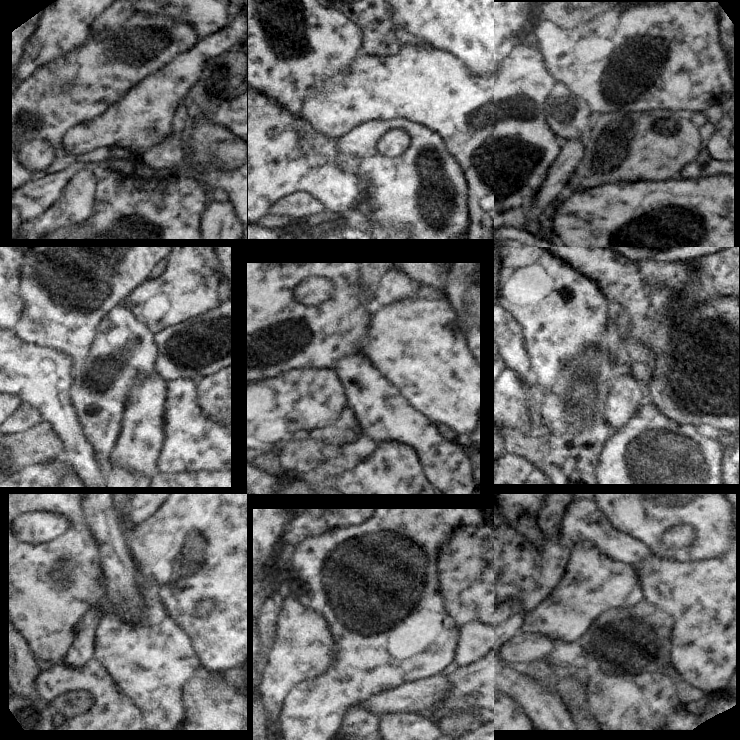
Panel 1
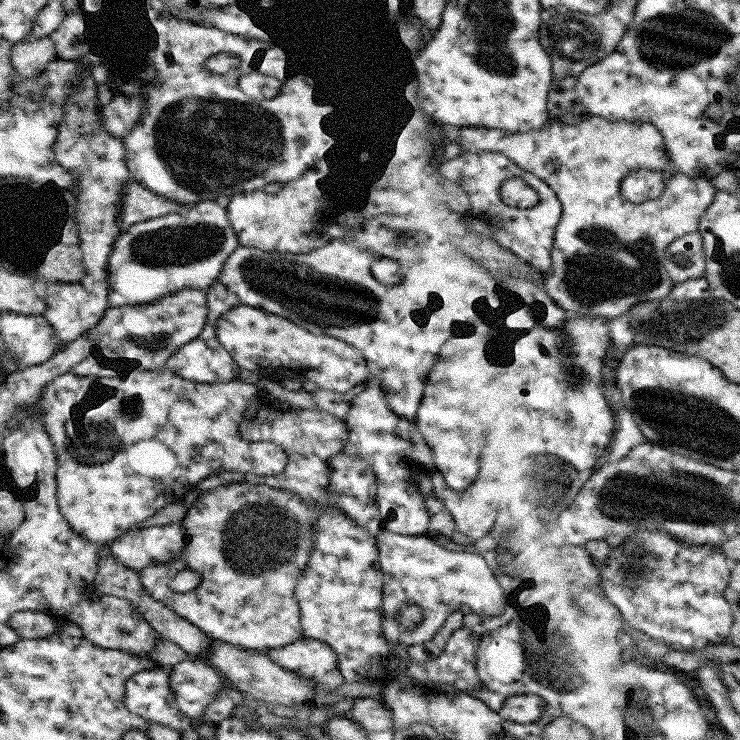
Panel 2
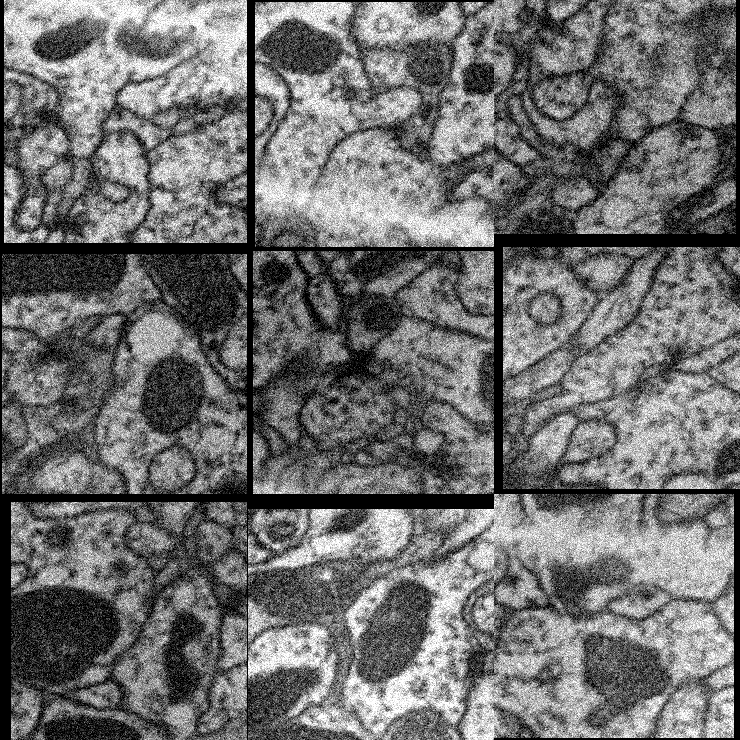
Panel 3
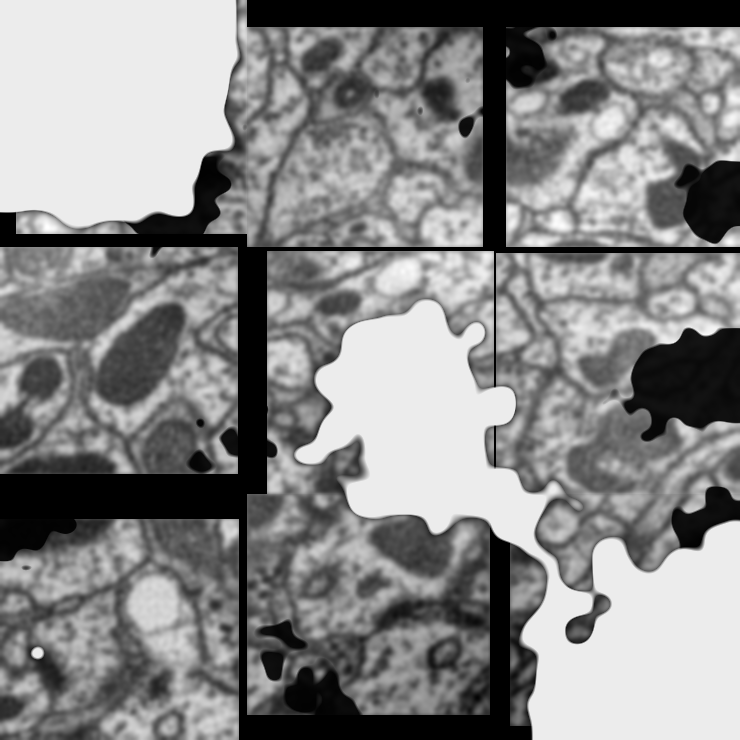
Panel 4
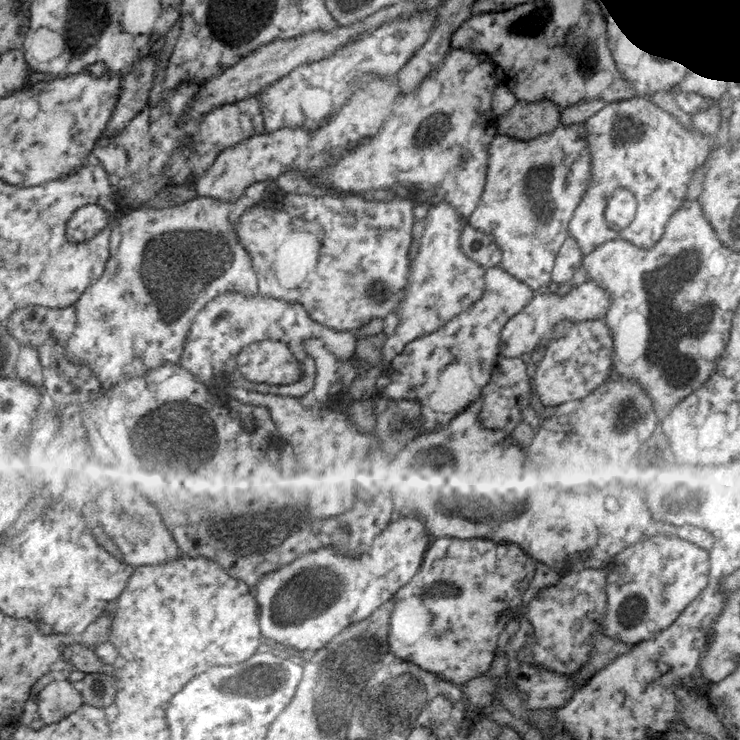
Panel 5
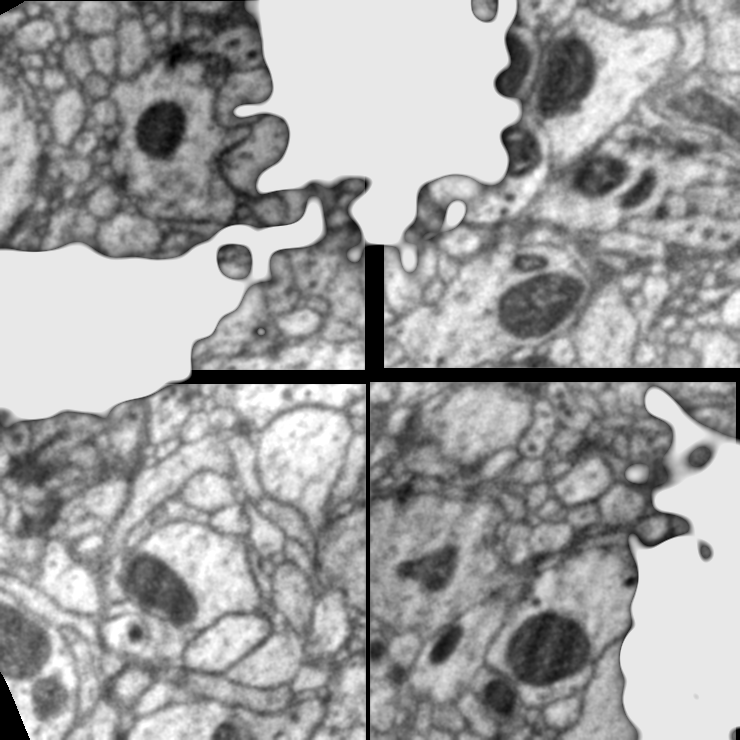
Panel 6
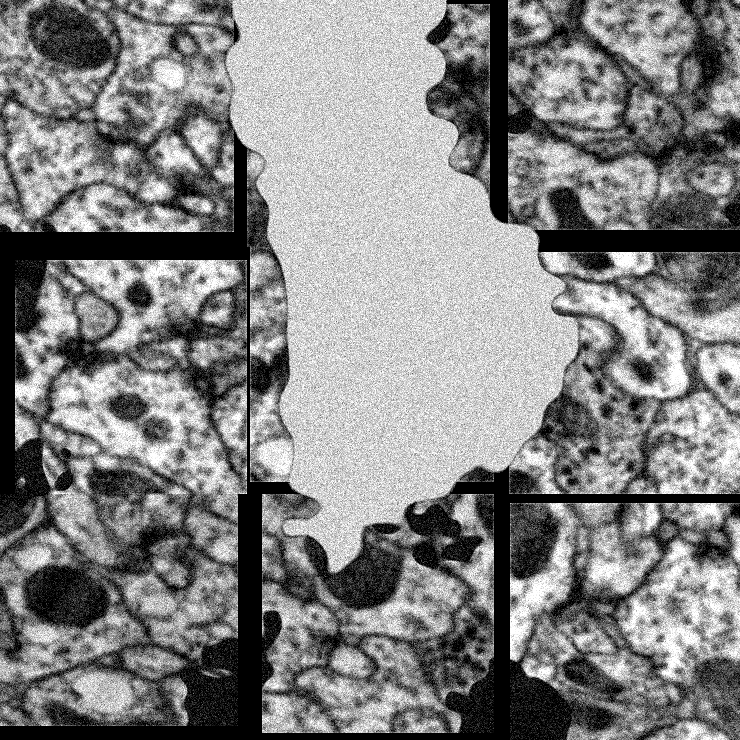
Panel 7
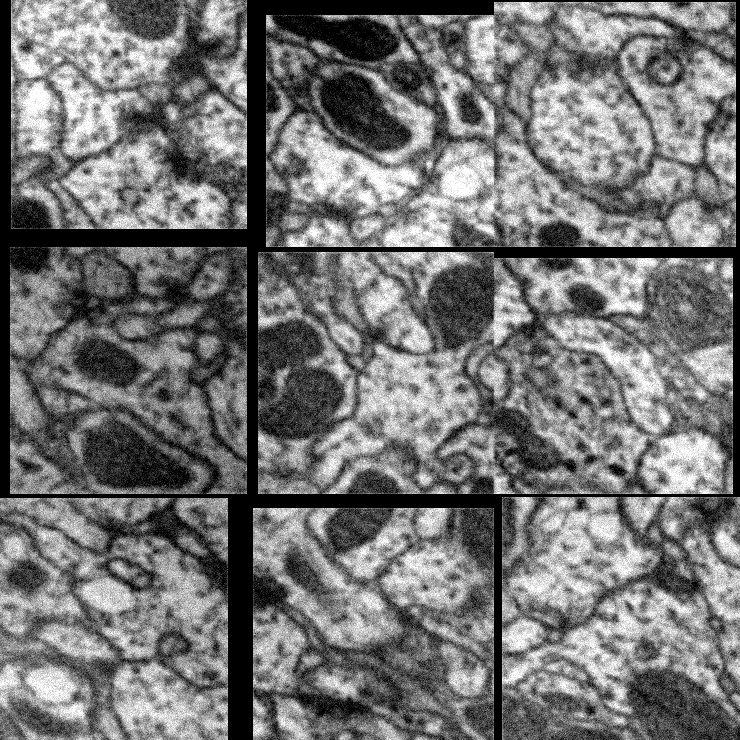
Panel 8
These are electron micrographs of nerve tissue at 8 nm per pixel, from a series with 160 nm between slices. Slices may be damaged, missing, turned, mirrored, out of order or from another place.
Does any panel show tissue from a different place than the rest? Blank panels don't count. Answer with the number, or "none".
6

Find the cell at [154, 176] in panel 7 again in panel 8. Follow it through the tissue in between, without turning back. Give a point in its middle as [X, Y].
[95, 119]

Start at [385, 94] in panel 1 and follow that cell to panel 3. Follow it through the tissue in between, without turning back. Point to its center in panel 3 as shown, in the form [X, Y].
[368, 188]

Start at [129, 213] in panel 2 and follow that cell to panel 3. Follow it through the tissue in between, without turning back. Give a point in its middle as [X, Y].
[108, 695]

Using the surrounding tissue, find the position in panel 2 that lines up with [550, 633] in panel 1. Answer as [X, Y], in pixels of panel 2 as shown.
[366, 711]

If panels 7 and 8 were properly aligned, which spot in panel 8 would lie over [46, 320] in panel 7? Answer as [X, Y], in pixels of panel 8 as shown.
[50, 267]

